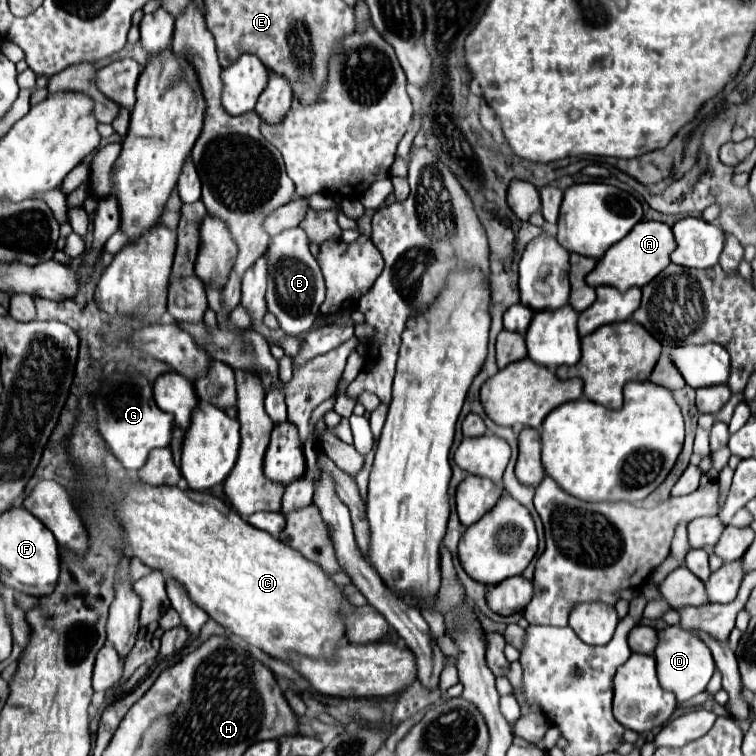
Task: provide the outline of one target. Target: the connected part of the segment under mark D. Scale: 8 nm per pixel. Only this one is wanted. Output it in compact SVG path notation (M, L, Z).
M672 625L658 631L658 647L654 649L654 659L656 659L656 673L660 685L666 691L672 691L678 703L688 701L694 695L702 693L716 669L712 653L706 647L706 643L700 637L696 637L692 631L682 629L680 625Z

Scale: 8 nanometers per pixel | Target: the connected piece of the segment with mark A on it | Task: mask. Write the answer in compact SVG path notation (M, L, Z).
M640 221L636 227L616 245L612 245L606 255L596 263L594 271L586 277L586 283L590 287L610 285L618 291L626 291L630 287L644 287L650 283L662 269L670 265L670 253L674 251L676 243L672 237L672 229L668 223L660 221Z

